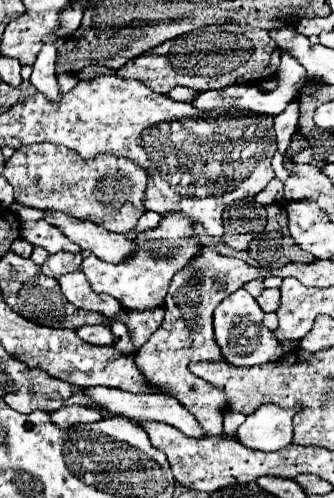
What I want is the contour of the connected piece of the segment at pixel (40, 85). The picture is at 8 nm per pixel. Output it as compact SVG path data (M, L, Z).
M44 44L36 62L34 62L30 84L38 92L44 92L46 96L50 96L52 100L58 100L60 92L58 92L58 86L56 86L54 62L56 62L56 46L54 44Z

